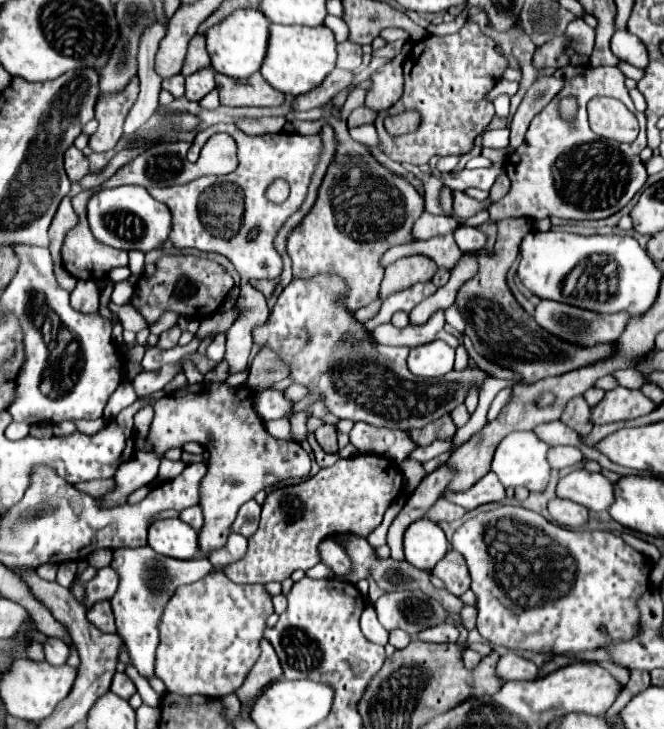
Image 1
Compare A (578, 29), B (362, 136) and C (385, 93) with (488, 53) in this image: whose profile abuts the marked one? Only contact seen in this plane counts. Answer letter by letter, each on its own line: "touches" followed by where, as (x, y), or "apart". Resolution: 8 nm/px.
A: apart
B: touches (377, 135)
C: touches (403, 83)

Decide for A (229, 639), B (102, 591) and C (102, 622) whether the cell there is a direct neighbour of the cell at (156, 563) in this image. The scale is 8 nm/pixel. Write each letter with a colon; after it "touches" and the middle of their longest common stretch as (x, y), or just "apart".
A: touches (162, 613)
B: touches (118, 580)
C: touches (113, 615)

